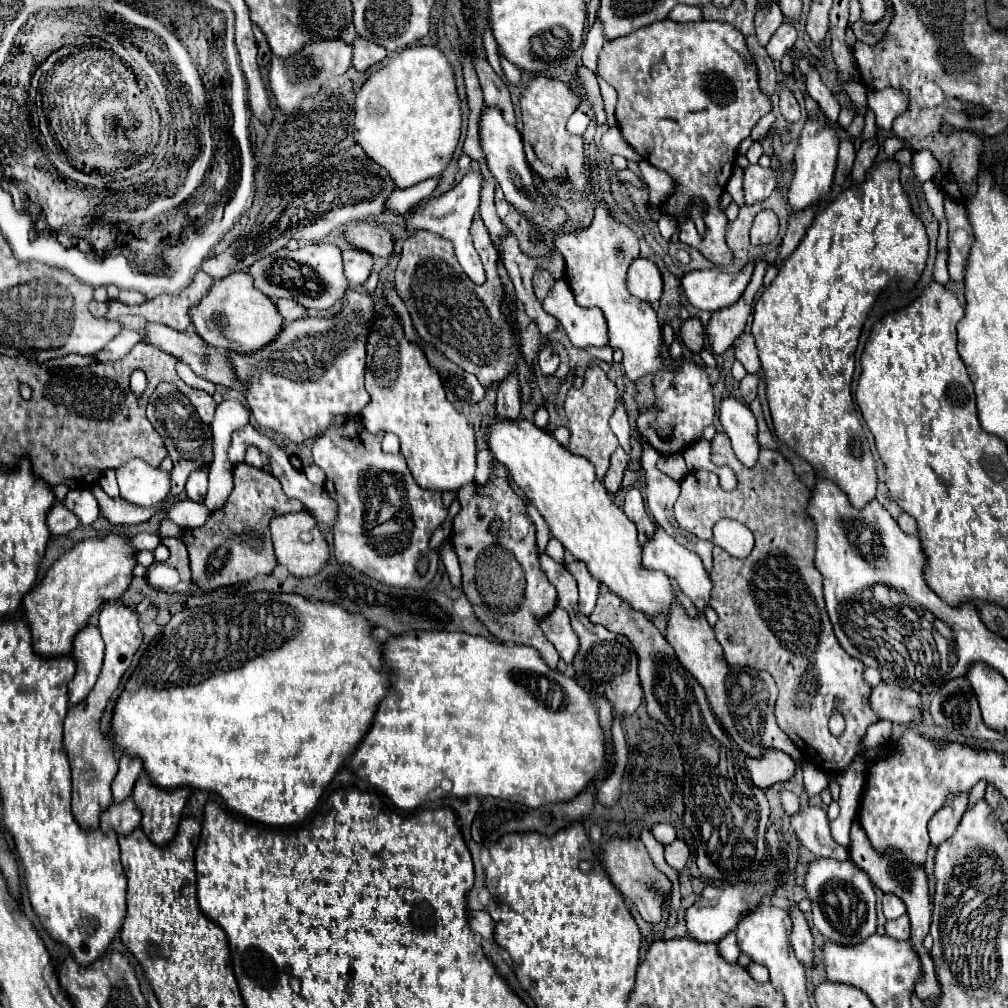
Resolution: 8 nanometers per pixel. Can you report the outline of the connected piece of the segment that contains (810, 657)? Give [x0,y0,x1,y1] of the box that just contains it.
[674,433,878,773]

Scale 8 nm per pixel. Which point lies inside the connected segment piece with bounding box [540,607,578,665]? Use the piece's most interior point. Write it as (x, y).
(556, 626)

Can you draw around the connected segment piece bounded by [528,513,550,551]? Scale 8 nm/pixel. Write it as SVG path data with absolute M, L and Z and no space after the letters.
M528 513L528 517L532 519L532 523L536 527L536 545L538 545L538 551L544 551L544 547L548 543L548 537L550 537L548 525L544 523L544 519L538 513Z

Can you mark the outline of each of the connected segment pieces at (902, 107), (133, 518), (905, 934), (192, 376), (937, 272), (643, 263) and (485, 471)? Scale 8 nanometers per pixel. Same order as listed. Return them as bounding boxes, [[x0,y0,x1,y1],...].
[[868,87,910,131],[92,483,162,525],[886,915,910,941],[176,361,214,393],[934,251,950,285],[626,257,662,303],[476,449,494,487]]

